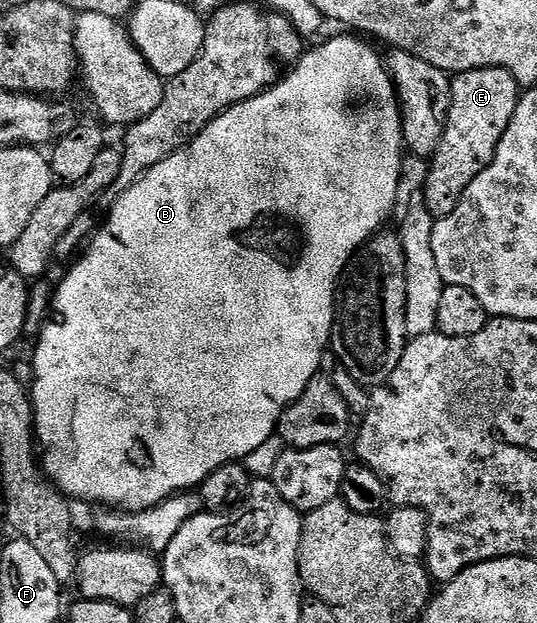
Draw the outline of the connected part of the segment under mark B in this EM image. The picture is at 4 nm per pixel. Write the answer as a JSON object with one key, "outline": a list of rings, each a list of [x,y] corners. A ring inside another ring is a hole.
{"outline":[[[345,35],[345,36],[349,36],[349,37],[333,37],[333,38],[331,38],[331,39],[330,39],[330,41],[325,41],[325,42],[323,42],[323,43],[322,43],[322,45],[317,45],[317,46],[315,46],[315,47],[314,47],[314,49],[313,49],[313,50],[311,50],[311,51],[310,51],[310,53],[309,53],[309,50],[308,50],[308,51],[305,51],[305,52],[302,52],[302,54],[301,54],[301,58],[300,58],[300,59],[298,59],[298,61],[297,61],[297,64],[296,64],[296,65],[294,65],[294,66],[292,66],[292,68],[290,68],[290,69],[289,69],[289,70],[288,70],[288,72],[286,72],[286,73],[285,73],[285,74],[284,74],[284,76],[282,76],[282,78],[281,78],[281,80],[280,80],[280,81],[278,81],[278,82],[277,82],[277,84],[276,84],[276,85],[272,85],[272,87],[270,87],[270,89],[267,89],[267,90],[265,90],[265,92],[263,92],[263,93],[261,93],[261,94],[259,94],[259,96],[258,96],[258,97],[252,97],[252,98],[251,98],[251,99],[247,99],[247,100],[246,100],[246,101],[240,101],[240,103],[239,103],[239,104],[238,104],[238,105],[232,105],[232,106],[231,106],[231,107],[230,107],[230,108],[229,108],[229,109],[227,109],[227,110],[225,110],[225,112],[223,112],[223,113],[220,113],[220,114],[219,114],[219,116],[218,116],[218,117],[216,117],[216,119],[214,119],[214,120],[213,120],[213,122],[211,122],[211,123],[210,123],[210,124],[209,124],[209,125],[208,125],[208,127],[207,127],[207,128],[206,128],[206,129],[205,129],[205,130],[204,130],[204,131],[202,131],[202,132],[201,132],[201,133],[200,133],[200,134],[199,134],[199,135],[198,135],[198,137],[195,137],[195,138],[193,138],[193,140],[192,140],[192,141],[190,141],[190,142],[189,142],[189,144],[187,144],[187,145],[184,145],[184,146],[183,146],[183,147],[182,147],[182,148],[181,148],[181,149],[180,149],[180,150],[179,150],[179,151],[175,151],[175,152],[174,152],[174,153],[172,153],[172,154],[171,154],[171,156],[169,156],[169,157],[168,157],[168,158],[167,158],[167,159],[163,159],[163,160],[162,160],[162,161],[161,161],[161,162],[160,162],[160,163],[159,163],[159,164],[158,164],[158,165],[153,165],[153,166],[152,166],[152,167],[150,167],[150,169],[148,169],[148,171],[147,171],[147,172],[145,172],[145,173],[144,173],[144,175],[143,175],[143,176],[141,176],[141,178],[139,178],[139,179],[138,179],[138,181],[136,181],[136,182],[135,182],[135,184],[133,184],[133,185],[132,185],[132,186],[131,186],[131,188],[129,188],[129,189],[126,189],[126,190],[125,190],[125,192],[124,192],[124,193],[122,193],[122,194],[120,194],[120,196],[118,196],[118,197],[117,197],[117,198],[116,198],[116,200],[117,200],[117,202],[115,202],[115,203],[114,203],[114,205],[113,205],[113,210],[111,210],[111,211],[110,211],[110,213],[109,213],[109,218],[107,218],[107,219],[106,219],[106,221],[105,221],[105,226],[103,226],[103,227],[102,227],[102,229],[101,229],[101,230],[99,230],[99,231],[98,231],[98,233],[97,233],[97,234],[95,234],[95,235],[94,235],[94,237],[93,237],[93,242],[91,242],[91,243],[90,243],[90,245],[89,245],[89,250],[87,250],[87,251],[86,251],[86,253],[85,253],[85,254],[83,254],[83,255],[82,255],[82,257],[81,257],[81,258],[79,258],[79,259],[78,259],[78,261],[77,261],[77,262],[75,262],[75,263],[74,263],[74,265],[73,265],[73,266],[71,266],[71,267],[70,267],[70,269],[69,269],[69,274],[67,274],[67,275],[66,275],[66,277],[65,277],[65,278],[63,278],[63,279],[62,279],[62,281],[61,281],[61,286],[59,286],[59,287],[58,287],[58,289],[55,289],[55,296],[54,296],[54,297],[53,297],[53,298],[52,298],[52,301],[51,301],[51,309],[52,309],[52,312],[54,312],[54,311],[55,311],[55,312],[57,312],[57,314],[55,314],[55,315],[54,315],[54,317],[53,317],[53,321],[49,321],[49,322],[47,322],[47,323],[46,323],[46,325],[45,325],[45,330],[43,330],[43,331],[42,331],[42,333],[41,333],[41,338],[39,338],[39,339],[38,339],[38,341],[37,341],[37,350],[35,350],[35,351],[34,351],[34,353],[33,353],[33,385],[32,385],[32,384],[31,384],[31,396],[32,396],[32,398],[33,398],[33,428],[34,428],[34,430],[35,430],[35,432],[36,432],[36,435],[37,435],[37,439],[38,439],[38,442],[39,442],[39,449],[40,449],[40,452],[41,452],[41,453],[42,453],[42,454],[43,454],[43,468],[44,468],[44,470],[45,470],[45,473],[46,473],[46,475],[47,475],[47,476],[49,476],[49,479],[50,479],[50,481],[52,481],[52,482],[53,482],[53,486],[55,486],[55,487],[56,487],[56,488],[57,488],[57,490],[58,490],[58,491],[59,491],[59,492],[61,492],[61,493],[64,493],[64,494],[65,494],[65,496],[66,496],[66,498],[69,498],[69,499],[72,499],[72,500],[73,500],[73,501],[74,501],[74,502],[76,502],[76,501],[75,501],[75,500],[77,500],[77,501],[90,501],[90,503],[91,503],[91,504],[93,504],[93,505],[103,505],[103,506],[101,506],[101,507],[108,507],[108,508],[109,508],[109,509],[110,509],[110,510],[125,510],[125,511],[127,511],[127,512],[143,512],[143,510],[144,510],[144,509],[147,509],[147,508],[153,508],[153,507],[155,507],[155,506],[156,506],[156,505],[157,505],[157,504],[161,504],[161,503],[163,503],[163,502],[164,502],[164,501],[165,501],[165,500],[167,500],[167,499],[168,499],[168,498],[169,498],[169,497],[174,497],[174,496],[176,496],[176,495],[177,495],[177,494],[179,494],[179,493],[184,493],[184,492],[186,492],[186,491],[193,491],[193,490],[196,490],[196,489],[197,489],[197,488],[198,488],[198,487],[199,487],[199,486],[201,486],[201,485],[202,485],[202,484],[203,484],[203,483],[204,483],[204,482],[205,482],[205,480],[206,480],[206,479],[207,479],[207,475],[211,475],[211,474],[212,474],[212,473],[214,473],[214,471],[216,471],[216,470],[217,470],[217,469],[218,469],[218,468],[219,468],[219,467],[223,467],[223,466],[224,466],[224,465],[231,465],[231,464],[234,464],[234,463],[241,463],[241,462],[244,462],[244,459],[245,459],[245,457],[246,457],[246,456],[247,456],[247,455],[251,455],[251,451],[256,451],[256,449],[257,449],[257,448],[258,448],[258,447],[259,447],[259,446],[261,446],[261,444],[262,444],[262,443],[264,443],[264,441],[266,441],[266,439],[271,439],[271,438],[272,438],[272,437],[274,437],[274,436],[275,436],[275,434],[276,434],[276,431],[277,431],[277,424],[278,424],[278,423],[279,423],[279,419],[280,419],[280,418],[281,418],[281,416],[282,416],[282,415],[283,415],[283,411],[284,411],[284,410],[285,410],[285,409],[286,409],[286,408],[287,408],[287,406],[288,406],[288,405],[290,405],[290,404],[291,404],[291,403],[295,403],[295,399],[299,399],[299,395],[303,395],[303,387],[307,387],[307,383],[311,383],[311,379],[312,379],[312,378],[313,378],[313,377],[316,377],[316,376],[318,376],[318,373],[319,373],[319,370],[320,370],[320,369],[321,369],[321,357],[322,357],[322,356],[323,356],[323,355],[324,355],[324,354],[325,354],[325,353],[326,353],[326,352],[327,352],[327,346],[328,346],[328,345],[329,345],[329,344],[330,344],[330,341],[331,341],[331,338],[332,338],[332,336],[333,336],[333,311],[334,311],[334,308],[335,308],[335,294],[336,294],[336,291],[337,291],[337,287],[338,287],[338,284],[339,284],[339,282],[340,282],[340,279],[341,279],[341,274],[342,274],[342,273],[344,273],[344,271],[345,271],[345,267],[346,267],[346,265],[348,265],[348,264],[349,264],[349,262],[350,262],[350,260],[351,260],[351,258],[352,258],[352,257],[353,257],[353,256],[354,256],[354,254],[356,254],[356,253],[357,253],[357,252],[358,252],[358,250],[360,250],[360,249],[361,249],[361,248],[362,248],[362,246],[364,246],[364,245],[365,245],[365,244],[366,244],[366,242],[368,242],[368,240],[369,240],[369,238],[370,238],[370,237],[372,237],[372,236],[373,236],[373,234],[374,234],[374,233],[376,233],[376,232],[378,232],[378,230],[380,230],[380,229],[381,229],[381,228],[382,228],[382,226],[384,226],[384,225],[381,225],[381,224],[383,224],[383,223],[384,223],[384,221],[385,221],[385,220],[387,220],[387,219],[388,219],[388,217],[389,217],[389,216],[391,216],[391,215],[392,215],[392,213],[393,213],[393,208],[395,208],[395,207],[396,207],[396,205],[397,205],[397,192],[399,192],[399,191],[400,191],[400,189],[401,189],[401,153],[402,153],[402,154],[404,154],[404,153],[405,153],[405,152],[406,152],[406,148],[405,148],[405,136],[404,136],[404,135],[403,135],[403,127],[402,127],[402,126],[401,126],[401,103],[400,103],[400,101],[398,101],[398,100],[397,100],[397,87],[396,87],[396,85],[394,85],[394,84],[393,84],[393,80],[392,80],[392,79],[390,79],[390,78],[389,78],[389,70],[388,70],[388,68],[387,68],[387,65],[386,65],[386,62],[385,62],[385,61],[384,61],[384,60],[383,60],[383,57],[382,57],[382,54],[381,54],[381,57],[380,57],[380,55],[379,55],[379,54],[377,54],[377,53],[376,53],[376,51],[375,51],[375,50],[373,50],[373,49],[372,49],[372,47],[371,47],[371,46],[369,46],[369,45],[368,45],[368,43],[369,43],[369,44],[370,44],[370,42],[369,42],[369,41],[368,41],[368,40],[365,40],[365,39],[362,39],[362,38],[361,38],[361,37],[360,37],[360,36],[357,36],[357,35]]]}

